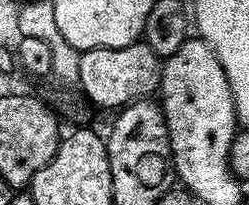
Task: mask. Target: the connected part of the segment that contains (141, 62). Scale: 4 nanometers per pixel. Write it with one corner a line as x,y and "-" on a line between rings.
146,43
112,49
84,49
79,55
77,85
83,88
82,96
110,111
118,111
133,101
150,98
158,90
160,76
161,59

